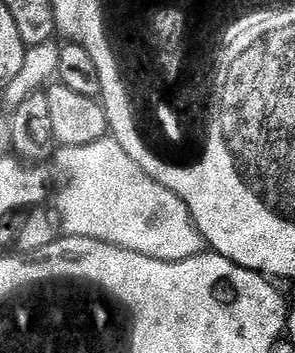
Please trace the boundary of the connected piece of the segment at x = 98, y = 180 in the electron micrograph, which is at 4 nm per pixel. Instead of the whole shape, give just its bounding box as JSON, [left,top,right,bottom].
[55,138,202,260]

